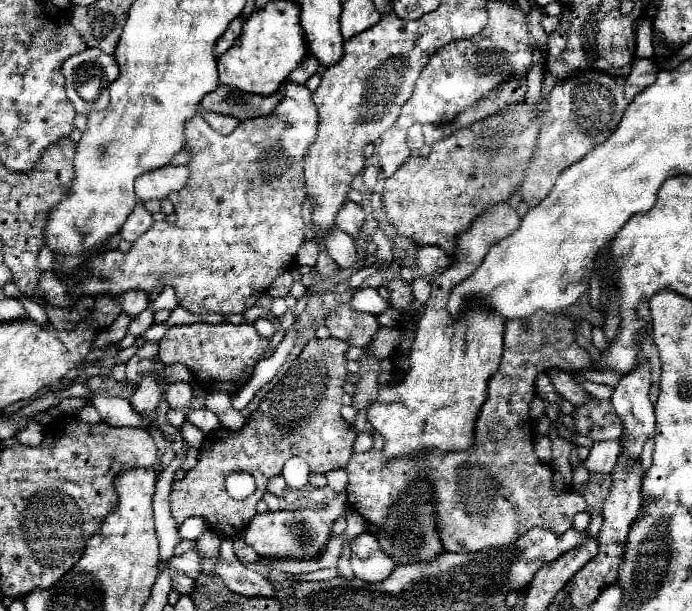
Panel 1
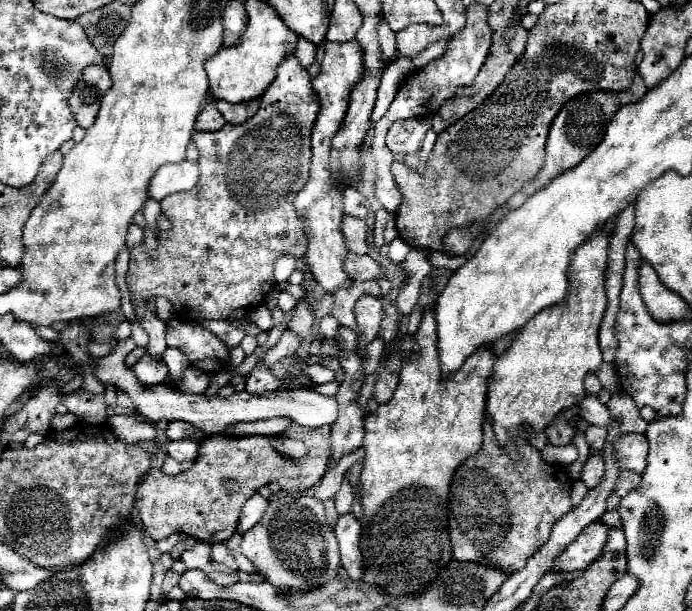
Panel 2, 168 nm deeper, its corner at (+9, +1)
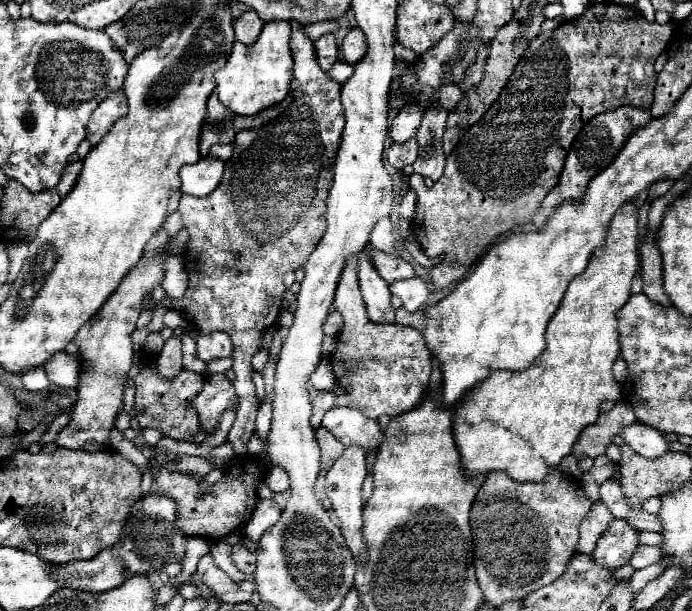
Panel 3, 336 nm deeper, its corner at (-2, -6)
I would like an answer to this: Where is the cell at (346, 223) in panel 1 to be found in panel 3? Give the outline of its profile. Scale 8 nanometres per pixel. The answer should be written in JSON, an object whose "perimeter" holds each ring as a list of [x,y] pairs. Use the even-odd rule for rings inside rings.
{"perimeter":[[[371,250],[371,256],[375,260],[375,268],[381,274],[381,278],[387,284],[393,284],[397,280],[405,280],[405,278],[413,278],[415,270],[409,262],[405,262],[403,258],[399,260],[391,260],[391,256],[383,256],[383,252],[375,252]]]}

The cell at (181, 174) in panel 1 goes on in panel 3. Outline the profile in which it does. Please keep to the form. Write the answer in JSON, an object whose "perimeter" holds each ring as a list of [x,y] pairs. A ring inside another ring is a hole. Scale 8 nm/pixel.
{"perimeter":[[[207,158],[207,160],[199,160],[197,164],[183,166],[181,192],[197,196],[197,198],[211,194],[221,182],[223,170],[225,170],[225,162],[219,158]]]}

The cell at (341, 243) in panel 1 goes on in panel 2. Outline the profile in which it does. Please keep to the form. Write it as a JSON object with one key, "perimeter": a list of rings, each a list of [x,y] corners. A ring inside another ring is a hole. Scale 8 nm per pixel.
{"perimeter":[[[352,251],[346,253],[342,267],[352,279],[378,279],[384,275],[384,269],[372,257],[356,255]]]}

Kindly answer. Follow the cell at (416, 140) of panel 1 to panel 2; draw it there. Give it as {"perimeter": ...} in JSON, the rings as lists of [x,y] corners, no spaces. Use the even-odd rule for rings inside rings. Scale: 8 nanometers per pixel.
{"perimeter":[[[430,117],[396,121],[386,135],[386,145],[392,153],[404,153],[404,155],[418,153],[428,129],[430,129]]]}

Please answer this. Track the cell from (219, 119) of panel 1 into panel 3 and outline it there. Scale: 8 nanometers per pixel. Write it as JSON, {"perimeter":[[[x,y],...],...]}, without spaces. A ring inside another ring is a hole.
{"perimeter":[[[215,92],[207,100],[207,118],[199,134],[199,154],[201,158],[209,156],[213,144],[229,144],[235,140],[235,114],[229,108],[223,108]]]}

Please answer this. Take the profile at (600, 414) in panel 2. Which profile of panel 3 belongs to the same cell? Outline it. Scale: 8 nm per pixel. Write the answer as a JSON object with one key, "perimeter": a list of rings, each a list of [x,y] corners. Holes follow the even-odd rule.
{"perimeter":[[[633,424],[623,428],[621,438],[629,444],[637,454],[645,458],[659,458],[669,452],[669,440],[655,428],[647,428],[645,424]]]}

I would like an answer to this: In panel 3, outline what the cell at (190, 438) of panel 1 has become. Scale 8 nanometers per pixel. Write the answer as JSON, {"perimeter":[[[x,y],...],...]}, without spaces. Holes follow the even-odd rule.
{"perimeter":[[[143,356],[141,360],[141,374],[135,378],[135,416],[139,426],[145,428],[155,428],[161,430],[165,436],[175,438],[175,440],[185,440],[191,442],[193,436],[199,432],[199,420],[193,414],[193,398],[201,392],[205,378],[197,372],[181,370],[175,378],[165,380],[157,374],[155,358],[153,356]]]}

